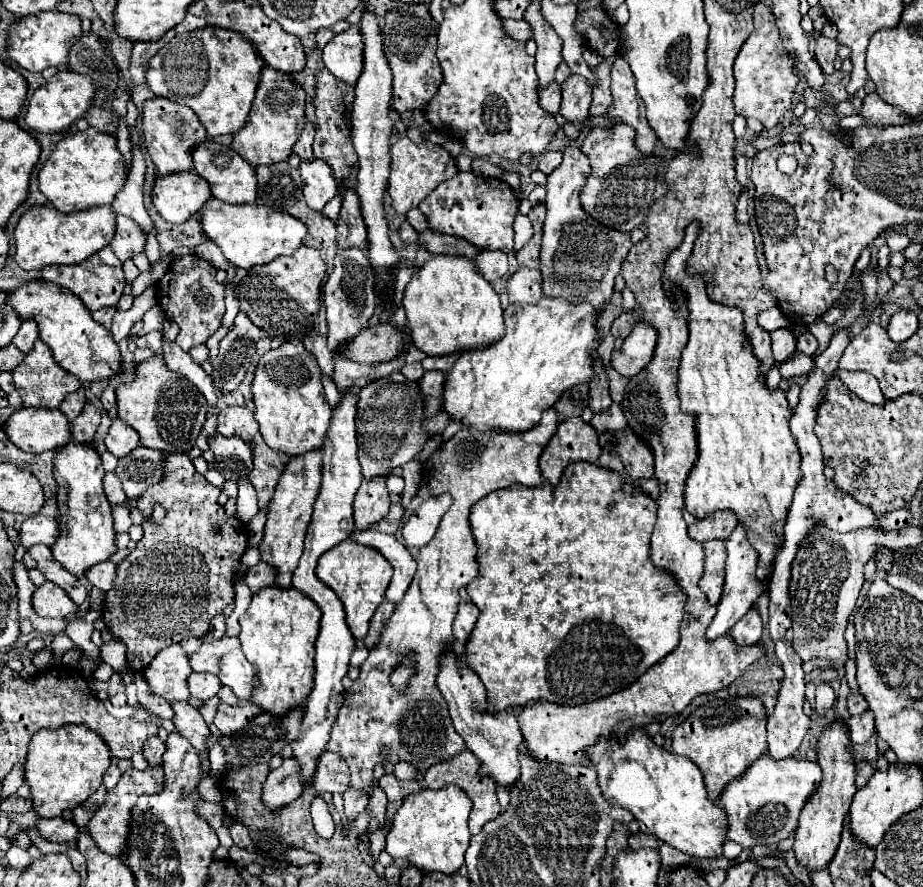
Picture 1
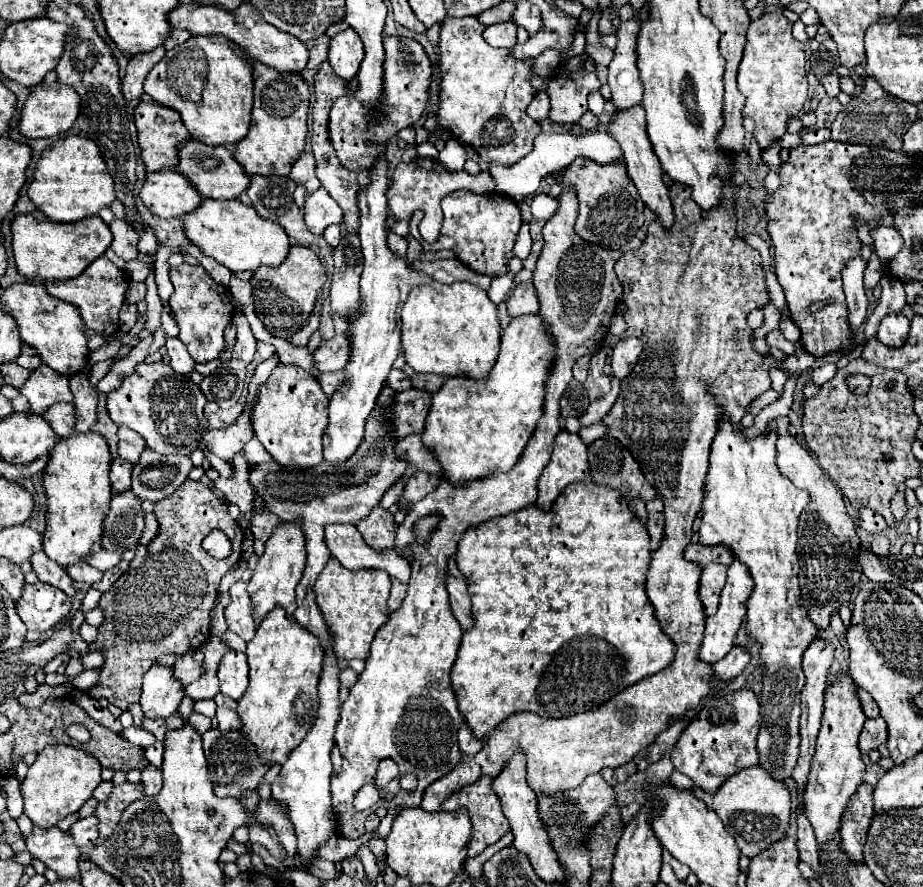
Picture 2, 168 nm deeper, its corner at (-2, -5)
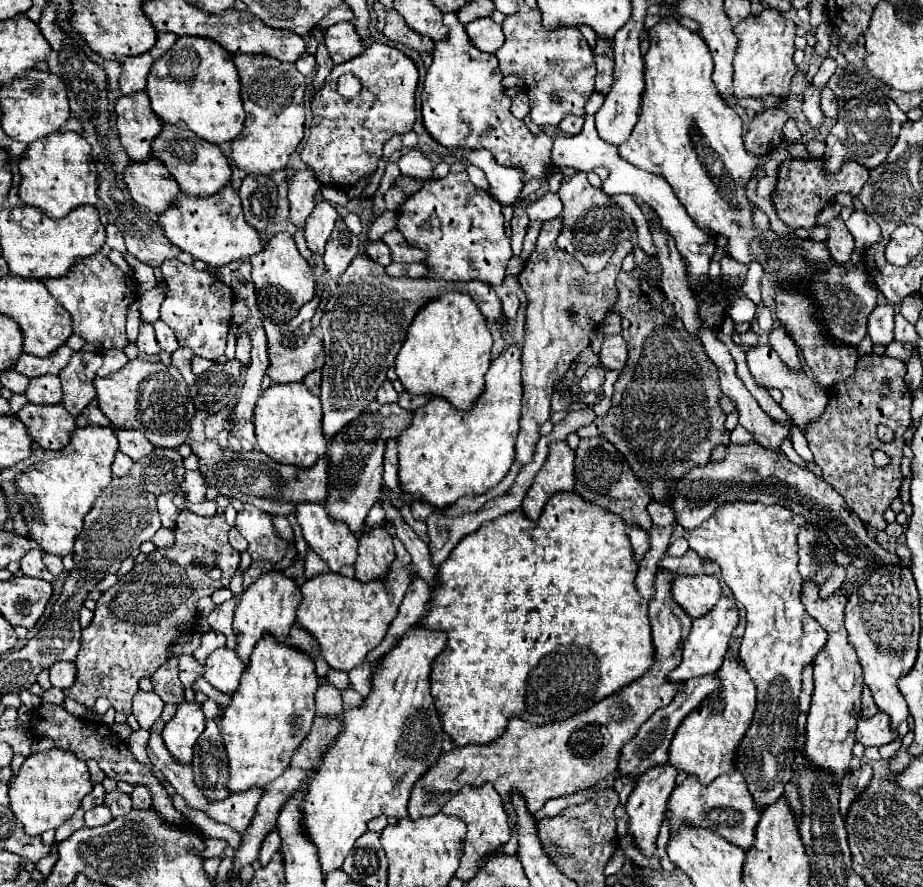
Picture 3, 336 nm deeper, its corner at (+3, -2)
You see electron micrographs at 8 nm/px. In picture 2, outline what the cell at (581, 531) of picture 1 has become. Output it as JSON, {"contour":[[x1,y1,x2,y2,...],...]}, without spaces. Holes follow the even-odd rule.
{"contour":[[574,482,562,490,562,494,556,498,550,512,542,512,538,506,522,508,520,512,510,512,506,516,498,516,494,520,488,520,488,524,480,524,480,528,468,528,468,532,462,536,456,552,456,566,466,578,468,592,472,596,472,618,474,626,470,630,464,630,462,644,458,650,458,658,452,666,450,680,452,690,458,700,458,710,466,720,466,726,472,730,476,738,486,738,500,722,504,722,508,716,528,710,538,716,546,718,566,718,578,712,588,712,604,702,608,702,614,694,622,692,624,688,636,684,638,680,652,676,674,660,674,644,672,640,662,632,654,608,644,592,646,582,646,570,650,564,650,536,646,530,646,522,636,518,628,504,622,500,614,488,608,486,596,486,596,484,584,484]]}

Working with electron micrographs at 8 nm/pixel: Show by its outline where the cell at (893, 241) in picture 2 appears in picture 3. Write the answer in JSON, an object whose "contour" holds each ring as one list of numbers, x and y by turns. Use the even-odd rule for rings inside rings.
{"contour":[[855,209,851,213,851,217,845,221,849,233,855,239,855,245,859,251,867,251,871,245,881,241,881,229,879,225,873,221,873,217,863,211,863,209]]}

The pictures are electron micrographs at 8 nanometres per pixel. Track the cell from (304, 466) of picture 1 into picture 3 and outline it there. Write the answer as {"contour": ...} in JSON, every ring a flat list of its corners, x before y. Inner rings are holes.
{"contour":[[267,571,263,575,259,575,241,595,239,595,239,603,237,603,237,609,235,609,235,621,233,621,233,629,239,637,239,645,237,645,237,651,239,651,239,657,245,661,247,665,247,659,255,647,255,643,263,637,263,633,271,633,275,635,279,641,285,641,287,635,289,635,289,627,295,623,295,611,297,611,297,605,301,601,301,595,299,595,299,587,295,583,293,577,287,577,283,571]]}

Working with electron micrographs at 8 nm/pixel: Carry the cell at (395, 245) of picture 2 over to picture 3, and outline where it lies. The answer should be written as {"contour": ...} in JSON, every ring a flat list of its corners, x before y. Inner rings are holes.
{"contour":[[379,239,379,241,369,241,367,245,365,245,365,251,367,251,367,255,373,259,373,261,379,261,381,265,389,265,391,263,391,251,387,249,387,245,383,245,383,241]]}

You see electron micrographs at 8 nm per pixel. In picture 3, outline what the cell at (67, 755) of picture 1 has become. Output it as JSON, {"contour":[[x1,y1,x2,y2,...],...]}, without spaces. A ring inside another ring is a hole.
{"contour":[[65,749,31,753,9,785,11,811,23,823,25,833,41,835,47,829,61,827,79,809,81,799,91,793,91,787,89,767,85,761,79,761,75,753,67,753]]}

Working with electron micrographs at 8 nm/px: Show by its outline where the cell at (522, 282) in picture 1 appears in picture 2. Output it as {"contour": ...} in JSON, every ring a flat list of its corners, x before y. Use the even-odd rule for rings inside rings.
{"contour":[[518,284,508,298,508,314,514,316,524,316,524,314,534,314,538,308,538,300,536,300,536,292,532,288,532,284]]}

